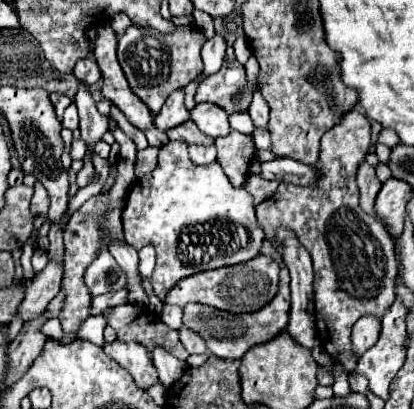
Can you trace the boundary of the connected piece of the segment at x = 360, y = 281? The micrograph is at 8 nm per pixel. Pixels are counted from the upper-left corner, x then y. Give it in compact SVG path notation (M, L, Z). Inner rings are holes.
M353 109L351 113L347 113L331 131L327 131L323 137L321 137L321 153L319 153L319 159L317 159L317 163L315 163L315 167L317 167L317 171L321 171L321 179L317 179L317 187L297 187L297 185L291 185L291 183L283 183L283 185L279 185L277 187L277 191L275 191L275 195L273 197L269 197L267 201L263 201L261 205L257 205L257 221L259 221L259 225L265 229L265 237L267 237L267 241L271 241L273 245L275 245L275 241L273 241L273 237L275 237L275 229L279 227L279 225L283 225L283 227L289 227L289 229L293 229L295 233L297 233L297 239L301 241L301 245L311 253L311 259L313 259L313 271L315 271L315 281L313 281L313 291L315 291L315 311L317 311L317 331L319 331L319 339L321 339L321 347L323 347L323 351L329 355L329 357L333 357L333 361L335 363L339 363L347 373L351 373L353 371L353 367L357 367L357 355L351 351L351 329L353 329L353 325L355 325L355 321L361 317L361 315L367 315L367 313L371 313L371 315L383 315L387 309L389 309L389 305L393 303L393 299L395 299L395 275L397 275L397 263L395 263L395 249L393 249L393 239L389 237L389 233L385 231L385 227L377 221L377 219L373 219L371 215L365 215L365 211L361 211L361 207L359 207L359 187L357 187L357 183L355 183L355 179L357 179L357 167L359 167L359 161L361 159L365 159L365 155L367 155L367 151L369 151L369 143L371 143L371 125L369 125L369 121L367 121L367 117L363 115L363 113L359 113L357 109Z

